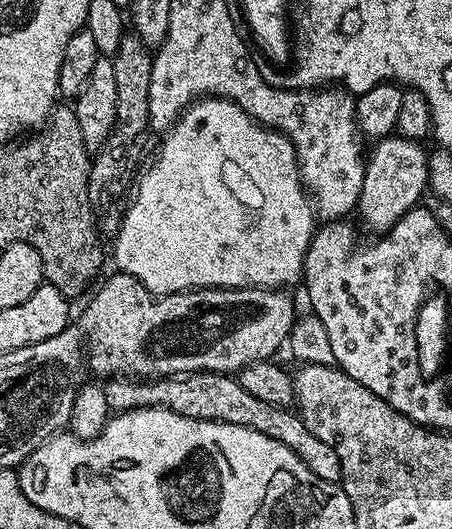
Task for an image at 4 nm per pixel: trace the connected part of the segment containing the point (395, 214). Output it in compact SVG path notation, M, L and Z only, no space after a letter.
M395 133L388 139L377 140L374 152L365 160L364 185L360 189L356 215L359 215L374 233L390 230L404 213L419 206L422 193L426 193L430 182L430 155L417 139L403 139Z

